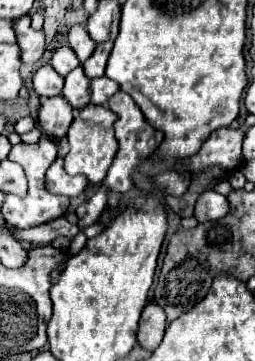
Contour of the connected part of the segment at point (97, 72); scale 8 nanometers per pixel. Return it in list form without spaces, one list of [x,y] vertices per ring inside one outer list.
[[[104,41],[104,43],[98,43],[98,45],[96,45],[96,49],[94,49],[94,53],[90,55],[90,59],[82,63],[82,67],[84,67],[84,73],[86,73],[90,79],[104,75],[104,69],[106,69],[106,61],[108,61],[108,57],[110,57],[112,45],[114,45],[112,41]]]

